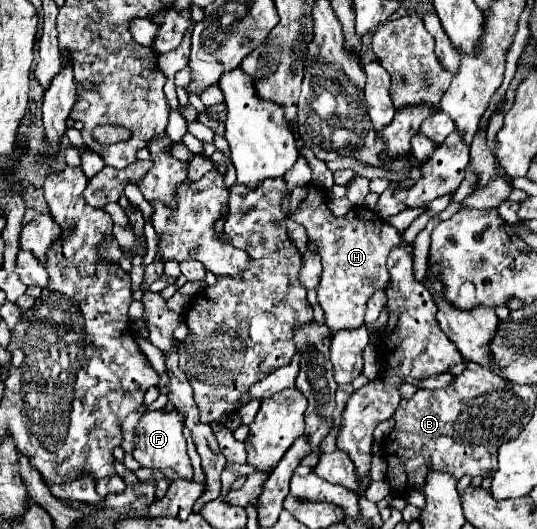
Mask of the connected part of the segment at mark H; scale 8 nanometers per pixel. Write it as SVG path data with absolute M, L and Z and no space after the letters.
M314 183L292 189L288 217L306 229L310 243L316 245L316 253L322 259L318 301L324 309L328 329L340 331L364 325L368 297L372 297L376 289L386 287L390 279L386 275L386 259L390 249L400 245L402 233L384 219L380 221L378 215L366 207L354 207L344 217L332 215L328 209L328 191Z

